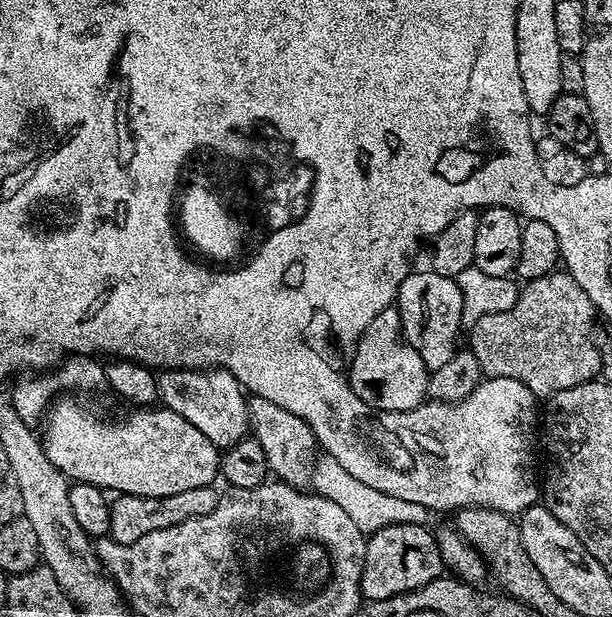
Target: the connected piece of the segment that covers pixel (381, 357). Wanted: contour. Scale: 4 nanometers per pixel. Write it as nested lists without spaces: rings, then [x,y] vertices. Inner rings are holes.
[[[390,307],[374,315],[370,327],[366,327],[351,353],[352,366],[346,369],[348,384],[369,409],[387,415],[409,413],[425,404],[430,371],[422,363],[422,355],[404,338],[399,309]]]

